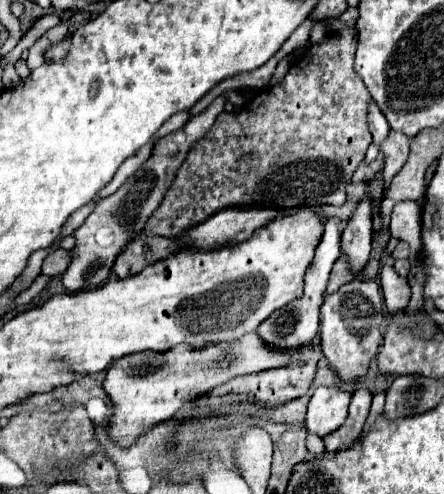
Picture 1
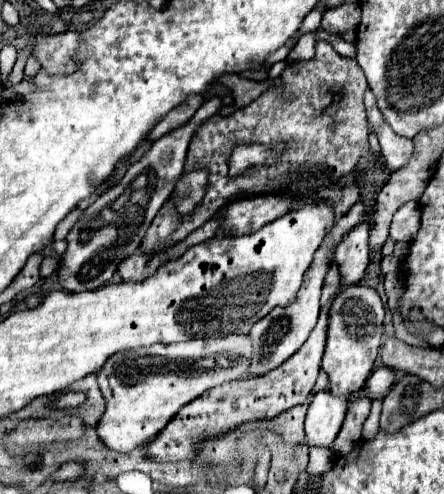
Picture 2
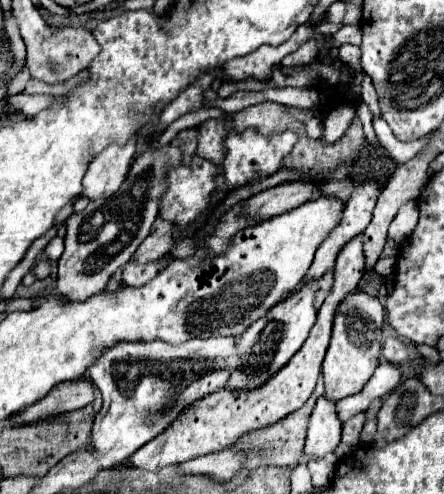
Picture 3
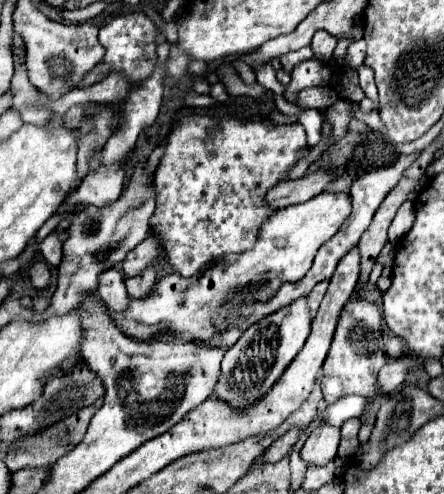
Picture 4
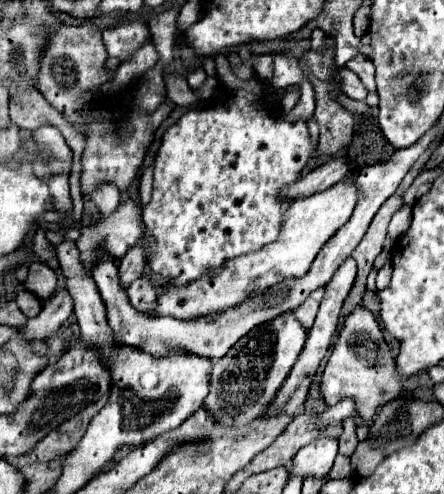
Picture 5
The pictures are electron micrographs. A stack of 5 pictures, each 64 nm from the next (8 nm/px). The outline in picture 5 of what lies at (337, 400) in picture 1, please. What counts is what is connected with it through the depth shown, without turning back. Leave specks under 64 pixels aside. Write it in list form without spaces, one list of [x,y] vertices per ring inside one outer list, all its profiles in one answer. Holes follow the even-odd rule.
[[[326,436],[316,438],[296,452],[290,476],[294,476],[294,474],[300,474],[300,476],[328,474],[334,464],[336,454],[338,454],[338,440],[332,440]]]

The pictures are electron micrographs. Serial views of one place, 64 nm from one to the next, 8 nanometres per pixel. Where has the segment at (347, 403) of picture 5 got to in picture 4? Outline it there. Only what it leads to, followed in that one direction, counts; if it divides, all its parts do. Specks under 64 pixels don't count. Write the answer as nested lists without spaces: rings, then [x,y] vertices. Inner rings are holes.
[[[344,396],[326,408],[326,420],[332,426],[342,426],[346,420],[362,416],[366,406],[368,406],[368,400],[362,396]]]

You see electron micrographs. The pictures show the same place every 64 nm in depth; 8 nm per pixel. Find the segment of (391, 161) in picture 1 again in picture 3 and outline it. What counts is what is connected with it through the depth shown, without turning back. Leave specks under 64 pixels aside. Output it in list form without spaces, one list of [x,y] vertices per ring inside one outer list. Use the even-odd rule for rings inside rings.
[[[376,118],[372,122],[374,122],[374,132],[376,132],[378,140],[380,140],[380,146],[390,154],[390,158],[396,164],[408,162],[424,146],[424,140],[412,140],[412,142],[400,142],[400,140],[396,140],[396,136],[392,134],[392,130],[388,128],[388,124],[382,118]]]

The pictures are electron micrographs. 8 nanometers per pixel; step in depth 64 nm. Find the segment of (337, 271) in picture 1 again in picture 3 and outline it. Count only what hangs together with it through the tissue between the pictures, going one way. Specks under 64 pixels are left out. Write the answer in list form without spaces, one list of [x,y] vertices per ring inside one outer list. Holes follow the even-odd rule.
[[[328,270],[320,280],[318,280],[318,292],[316,292],[316,308],[320,308],[322,306],[322,302],[324,302],[324,298],[328,296],[328,292],[330,292],[330,288],[332,288],[332,284],[334,284],[334,272],[332,270]]]

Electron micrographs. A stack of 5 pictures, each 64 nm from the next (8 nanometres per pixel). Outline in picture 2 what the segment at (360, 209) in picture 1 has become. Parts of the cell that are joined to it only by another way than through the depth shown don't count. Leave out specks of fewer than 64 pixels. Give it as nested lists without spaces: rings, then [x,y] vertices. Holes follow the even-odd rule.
[[[362,220],[336,246],[334,260],[338,262],[340,274],[344,280],[340,290],[350,284],[356,284],[362,278],[362,274],[368,266],[368,256],[370,256],[368,234],[370,234],[370,224],[368,224],[368,220]]]

